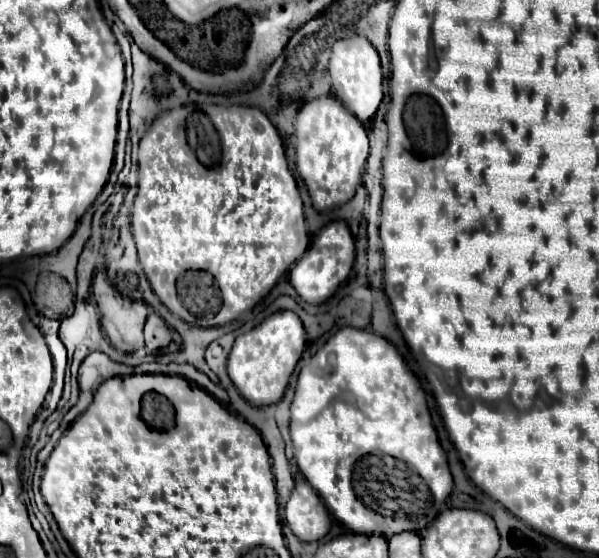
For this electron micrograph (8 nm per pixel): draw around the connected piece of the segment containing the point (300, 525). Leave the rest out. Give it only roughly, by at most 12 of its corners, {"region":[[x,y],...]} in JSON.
{"region":[[297,481],[285,521],[301,541],[329,531],[329,511],[307,481]]}

